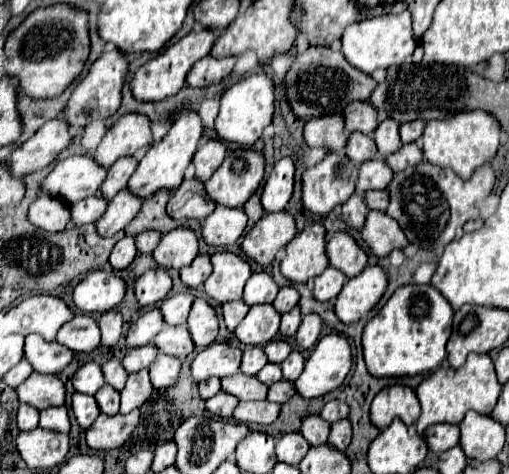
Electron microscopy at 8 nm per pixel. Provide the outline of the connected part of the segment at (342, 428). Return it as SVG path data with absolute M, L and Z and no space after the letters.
M341 420L339 424L333 424L327 444L341 450L341 452L345 452L349 442L351 442L351 424L349 424L349 420Z

